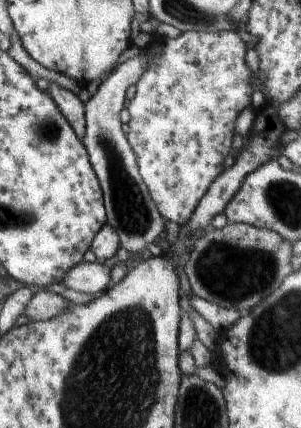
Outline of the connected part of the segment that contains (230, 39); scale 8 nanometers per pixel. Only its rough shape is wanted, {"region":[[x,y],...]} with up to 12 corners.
{"region":[[235,31],[156,38],[126,105],[181,227],[257,84]]}

